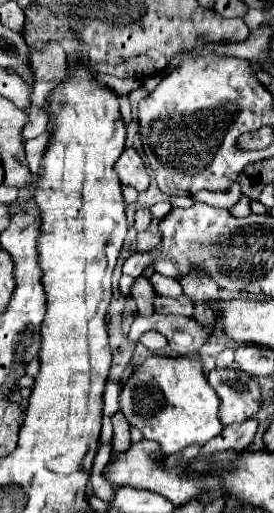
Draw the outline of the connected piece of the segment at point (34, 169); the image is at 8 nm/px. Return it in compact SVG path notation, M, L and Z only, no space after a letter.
M48 131L42 133L40 137L32 139L32 141L26 141L26 161L28 161L28 171L34 177L38 177L38 171L40 171L40 161L42 161L42 151L46 149L46 143L48 143Z

